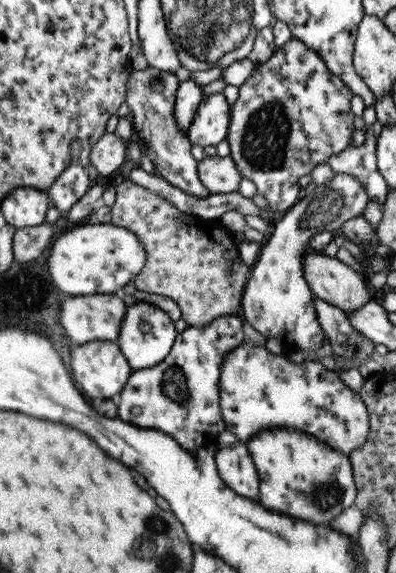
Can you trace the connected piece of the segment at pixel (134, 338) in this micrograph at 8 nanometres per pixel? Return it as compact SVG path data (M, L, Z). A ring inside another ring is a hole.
M139 301L126 308L115 342L131 370L138 371L138 369L156 367L158 362L167 356L176 334L173 321L162 309L154 304Z

